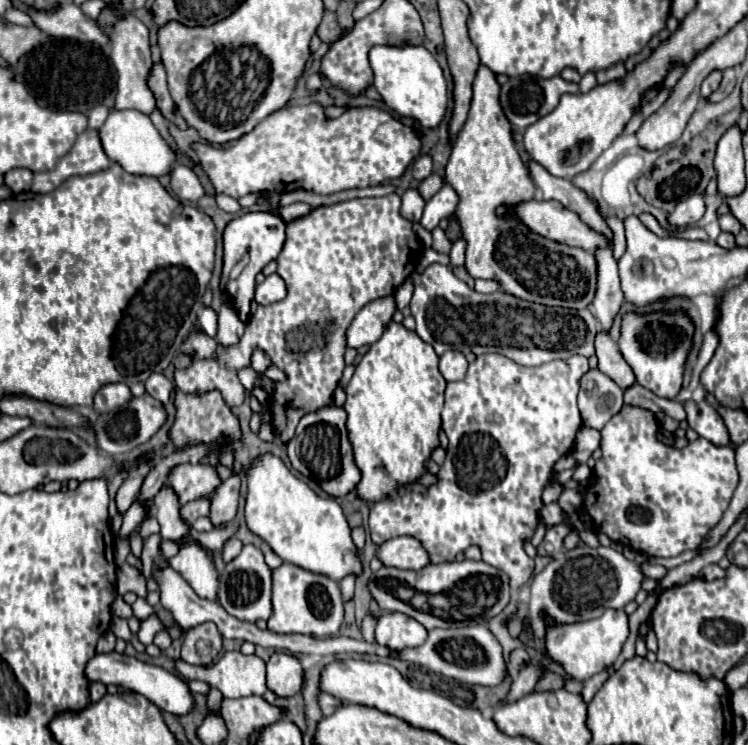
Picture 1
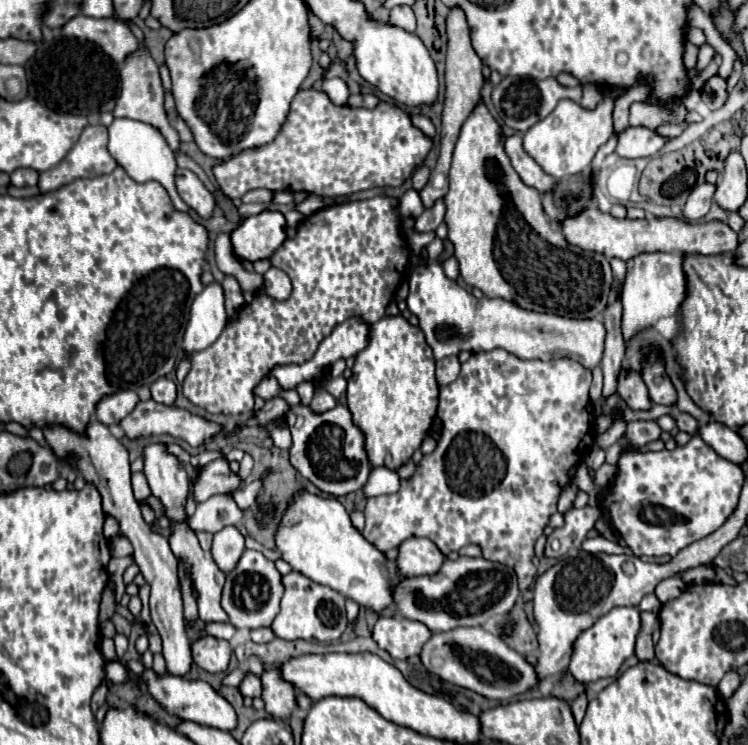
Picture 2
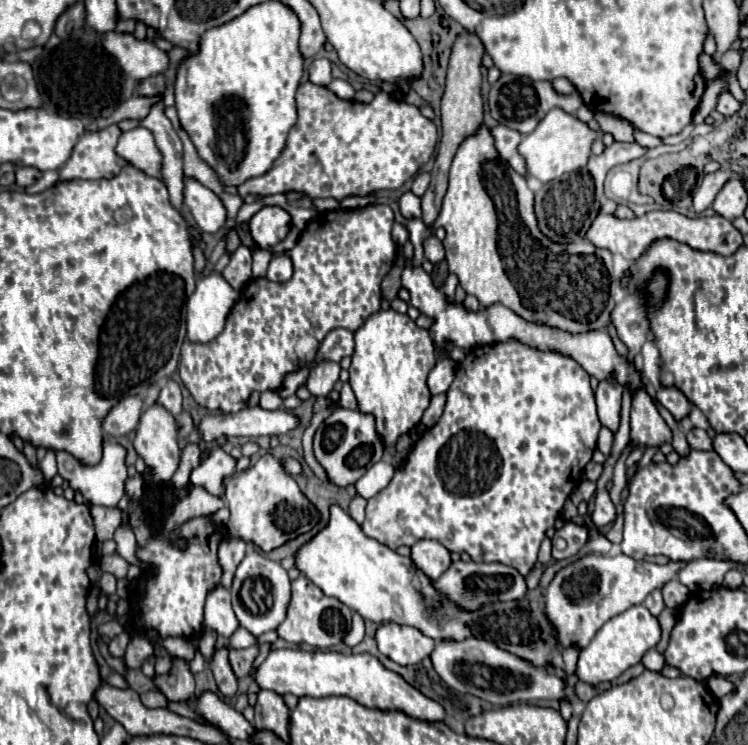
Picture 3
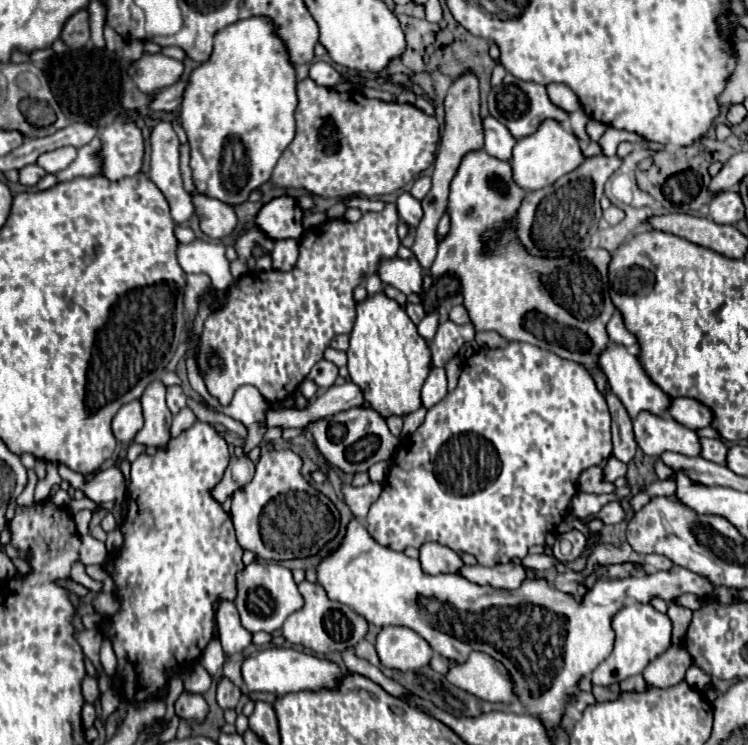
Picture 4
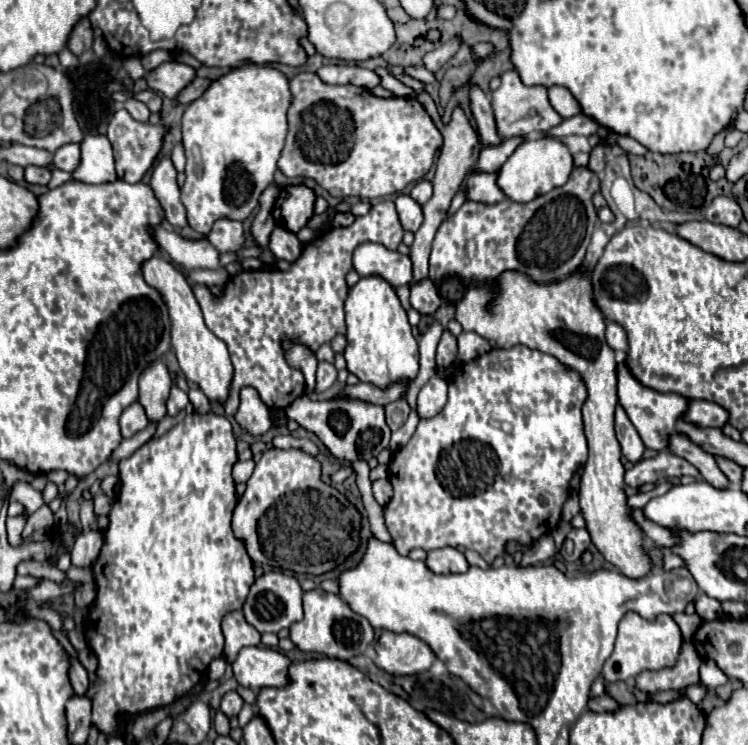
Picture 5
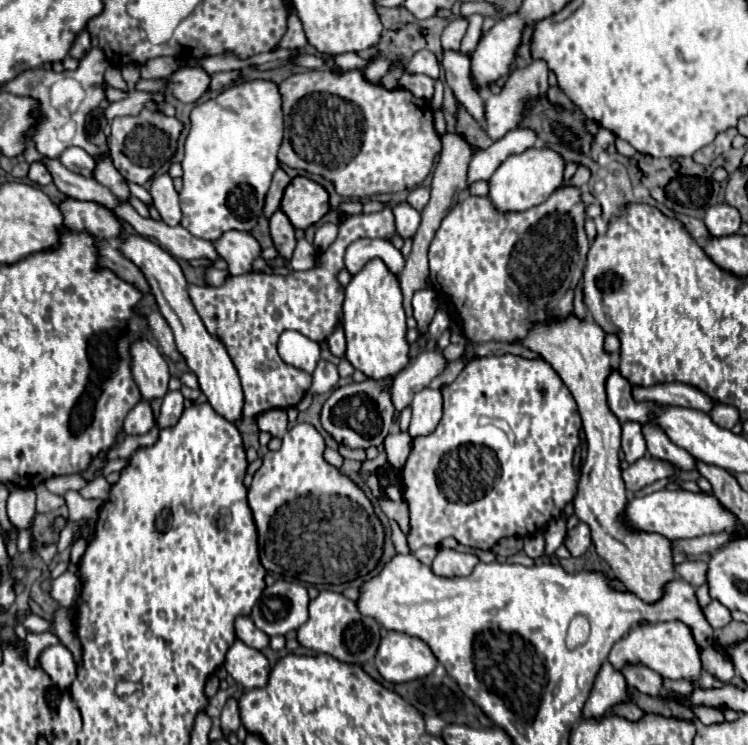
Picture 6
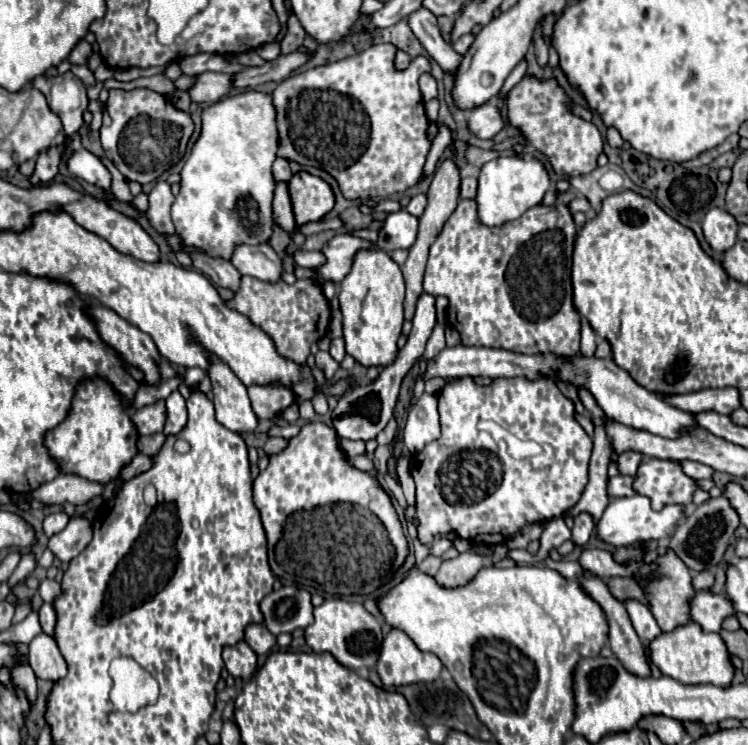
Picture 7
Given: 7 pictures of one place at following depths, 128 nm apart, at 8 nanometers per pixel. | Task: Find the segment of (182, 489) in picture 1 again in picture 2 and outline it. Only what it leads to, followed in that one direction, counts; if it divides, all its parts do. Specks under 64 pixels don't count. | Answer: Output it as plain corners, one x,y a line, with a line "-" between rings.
218,458
202,468
200,478
194,484
194,496
196,502
204,502
212,494
232,494
242,486
242,478
228,468
228,462
224,458

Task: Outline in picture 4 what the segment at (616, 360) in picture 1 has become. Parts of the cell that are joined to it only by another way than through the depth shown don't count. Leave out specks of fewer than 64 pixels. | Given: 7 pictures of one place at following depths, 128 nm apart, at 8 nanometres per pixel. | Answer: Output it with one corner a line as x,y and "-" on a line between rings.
642,412
634,420
634,434
638,446
648,456
660,456
666,450
684,456
700,456
698,434
672,418
658,418
650,412

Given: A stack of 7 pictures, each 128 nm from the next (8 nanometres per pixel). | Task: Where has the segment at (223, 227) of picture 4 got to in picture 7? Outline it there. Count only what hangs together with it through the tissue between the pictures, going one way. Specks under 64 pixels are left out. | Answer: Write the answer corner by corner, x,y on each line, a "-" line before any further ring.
270,244
238,246
232,256
232,264
240,270
240,274
268,284
276,284
282,276
282,258
272,250

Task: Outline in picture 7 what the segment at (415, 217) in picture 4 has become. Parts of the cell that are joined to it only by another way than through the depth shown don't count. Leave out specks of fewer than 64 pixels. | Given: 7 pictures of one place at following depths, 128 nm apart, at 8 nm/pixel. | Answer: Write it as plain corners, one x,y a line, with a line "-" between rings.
406,210
392,212
384,218
376,246
384,252
392,252
396,248
410,248
416,242
418,234
418,218
408,214

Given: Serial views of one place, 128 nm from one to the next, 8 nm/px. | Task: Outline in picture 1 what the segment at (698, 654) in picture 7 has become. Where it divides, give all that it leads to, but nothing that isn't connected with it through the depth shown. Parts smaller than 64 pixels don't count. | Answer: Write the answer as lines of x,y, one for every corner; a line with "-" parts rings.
608,610
600,618
586,620
580,624
550,624
546,634
546,648
550,658
560,664
570,678
586,682
594,674
614,664
628,638
628,632
628,614
624,610

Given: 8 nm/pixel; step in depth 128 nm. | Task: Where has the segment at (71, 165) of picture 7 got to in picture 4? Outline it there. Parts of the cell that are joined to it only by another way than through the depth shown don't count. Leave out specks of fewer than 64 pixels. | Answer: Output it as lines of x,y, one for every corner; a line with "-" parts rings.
64,146
64,148
58,148
54,152
46,152
38,158
38,164
50,172
50,174
56,174
64,168
68,168
68,164
76,158
76,148
74,146

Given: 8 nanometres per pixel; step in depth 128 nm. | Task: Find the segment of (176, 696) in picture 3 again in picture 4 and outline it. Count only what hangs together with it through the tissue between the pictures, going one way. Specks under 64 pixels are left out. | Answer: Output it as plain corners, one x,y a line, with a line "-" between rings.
182,692
182,696
178,696
176,700
176,716
180,720
188,720
188,722
204,722
208,714
208,704
202,696
198,694
188,694

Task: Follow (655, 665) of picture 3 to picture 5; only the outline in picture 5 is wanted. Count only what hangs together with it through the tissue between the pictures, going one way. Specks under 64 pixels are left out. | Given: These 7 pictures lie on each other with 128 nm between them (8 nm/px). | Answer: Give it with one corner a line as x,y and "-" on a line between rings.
684,642
678,664
670,670
648,670
636,676
636,688
646,694
656,694
660,690
682,690
692,684
700,684
698,668
700,668
700,654
696,652
692,642

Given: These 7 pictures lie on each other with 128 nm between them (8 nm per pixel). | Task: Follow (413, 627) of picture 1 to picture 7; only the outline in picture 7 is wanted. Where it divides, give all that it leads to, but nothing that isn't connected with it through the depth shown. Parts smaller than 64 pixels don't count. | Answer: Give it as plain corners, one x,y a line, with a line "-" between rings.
392,628
382,642
376,670
382,678
382,684
392,688
434,682
442,672
442,662
436,654
418,650
402,630

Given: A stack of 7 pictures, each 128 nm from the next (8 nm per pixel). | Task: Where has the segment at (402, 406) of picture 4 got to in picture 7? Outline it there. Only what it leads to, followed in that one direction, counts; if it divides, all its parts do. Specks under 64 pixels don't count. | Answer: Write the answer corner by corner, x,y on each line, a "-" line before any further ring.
358,250
352,262
350,272
340,282
340,310
344,314
344,340
346,340
346,352
354,356
362,366
388,366
394,362
398,354
398,338
402,332
402,302
404,302
404,278
400,272
400,266
384,252
384,250

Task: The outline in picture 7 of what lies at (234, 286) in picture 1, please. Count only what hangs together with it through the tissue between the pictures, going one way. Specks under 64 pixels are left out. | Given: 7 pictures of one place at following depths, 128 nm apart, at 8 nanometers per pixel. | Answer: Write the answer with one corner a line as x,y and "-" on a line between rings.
296,172
288,186
298,226
306,222
318,222
334,208
334,192
320,176

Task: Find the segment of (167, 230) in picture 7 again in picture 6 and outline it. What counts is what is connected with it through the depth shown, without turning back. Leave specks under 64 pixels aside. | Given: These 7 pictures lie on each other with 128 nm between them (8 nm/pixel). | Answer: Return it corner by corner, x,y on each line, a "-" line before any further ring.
168,174
156,176
152,180
150,186
150,196
152,196
152,204
154,208
160,212
162,222
166,222
168,226
176,226
180,224
180,202
178,202
178,192
172,186
172,178

